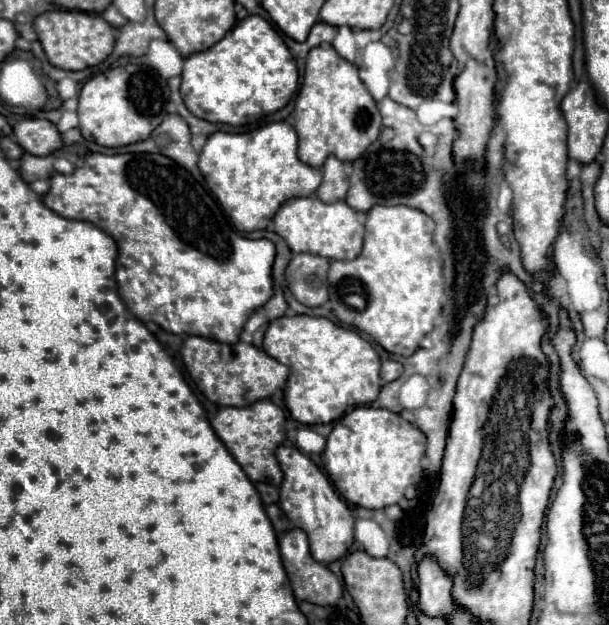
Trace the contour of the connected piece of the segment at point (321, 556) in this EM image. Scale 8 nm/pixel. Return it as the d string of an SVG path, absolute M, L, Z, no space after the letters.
M279 446L277 448L277 460L283 470L283 482L281 482L281 498L279 504L287 518L293 522L293 526L301 528L309 536L311 554L317 562L329 564L333 560L339 560L353 544L353 524L355 518L347 504L337 496L327 476L295 446Z

